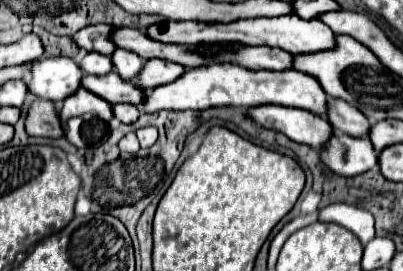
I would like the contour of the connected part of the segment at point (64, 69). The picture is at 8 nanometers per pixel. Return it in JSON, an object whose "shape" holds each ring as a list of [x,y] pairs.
{"shape":[[[41,58],[33,64],[31,74],[33,78],[27,84],[29,92],[53,102],[63,102],[77,92],[85,76],[81,66],[71,58]]]}

